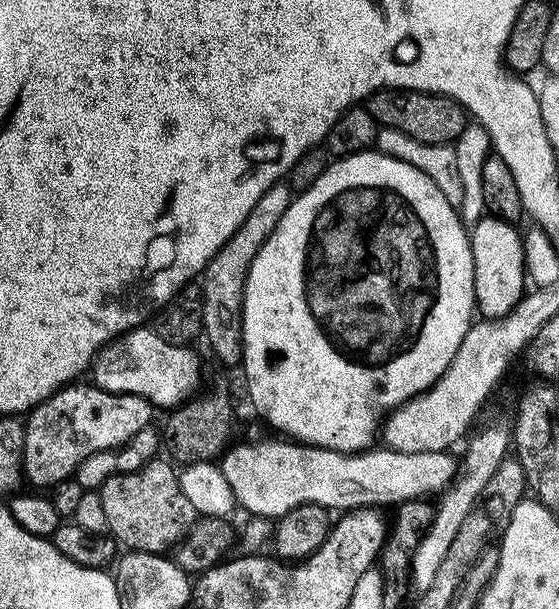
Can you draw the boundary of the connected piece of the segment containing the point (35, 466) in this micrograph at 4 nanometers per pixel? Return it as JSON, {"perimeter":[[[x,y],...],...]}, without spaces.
{"perimeter":[[[74,382],[60,388],[55,395],[48,396],[43,403],[32,409],[24,421],[25,441],[21,455],[23,476],[28,483],[29,480],[33,483],[30,485],[34,489],[52,489],[54,484],[70,479],[83,462],[83,458],[91,458],[91,454],[99,454],[103,450],[122,448],[124,444],[131,442],[131,438],[135,438],[135,434],[139,434],[139,430],[154,423],[155,409],[151,401],[126,392],[108,392],[92,382],[81,383]]]}

